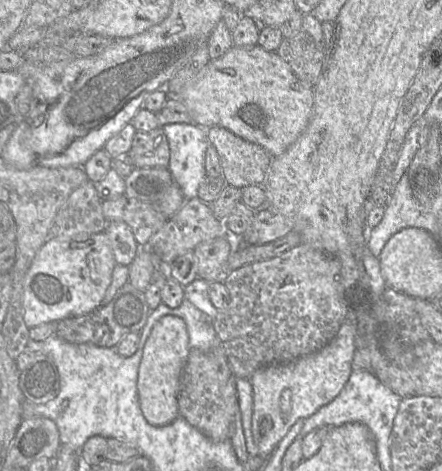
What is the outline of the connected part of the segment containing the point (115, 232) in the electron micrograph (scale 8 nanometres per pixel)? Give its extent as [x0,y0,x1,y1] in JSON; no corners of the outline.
[105,221,141,267]

